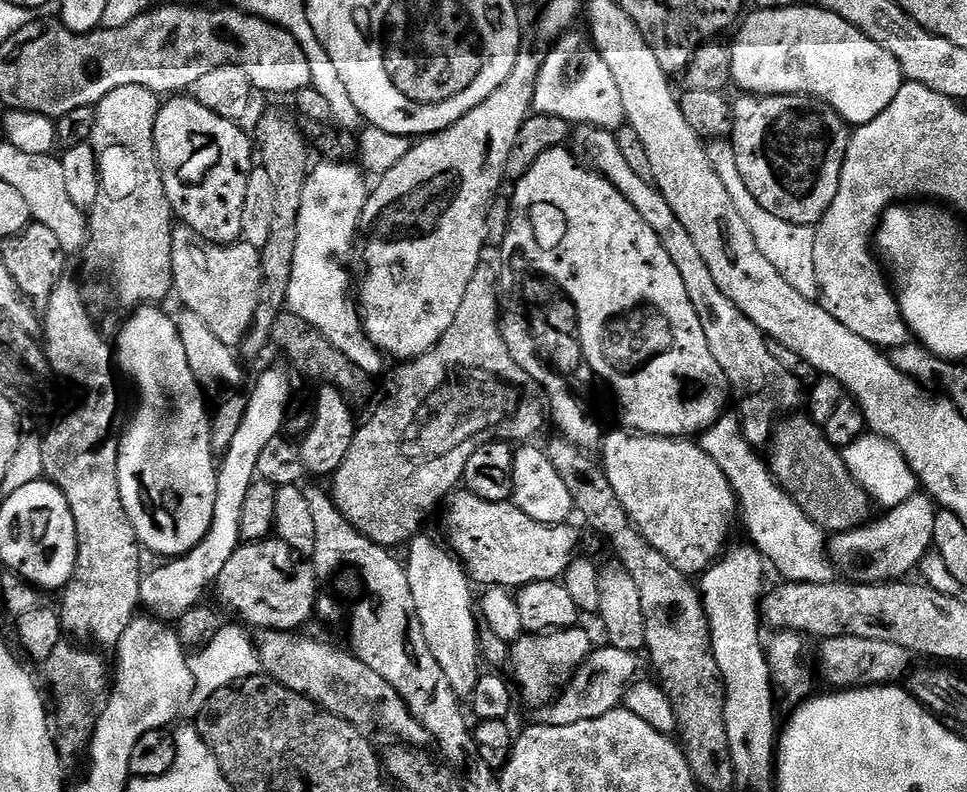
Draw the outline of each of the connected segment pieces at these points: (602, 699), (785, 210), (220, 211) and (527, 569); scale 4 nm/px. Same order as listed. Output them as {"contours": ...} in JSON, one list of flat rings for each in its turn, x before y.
{"contours":[[[597,647,584,659,584,665,574,673,568,687,548,707,539,709,539,723,574,726,574,722,602,718,602,714,610,714,623,705,628,685,641,675,639,672,640,660,634,653,627,652,624,648]],[[803,94,798,96,737,95,732,104,732,156,736,159,736,172,740,175,743,191,754,198,761,213,782,218,791,224,815,226,826,214,834,194,848,149,849,125,829,104]],[[191,94,169,95,161,103,154,128,162,182,173,213,181,225,194,229,205,240,213,240,216,244,234,244,244,235,246,190,248,175,254,167,254,144,248,141,247,134,240,128,243,127,237,121,227,120,214,110,207,109]],[[467,490,455,495,447,501,447,543,477,585,519,590,539,580,559,581,573,567,580,536,567,523,548,527,528,517,512,502,486,502]]]}

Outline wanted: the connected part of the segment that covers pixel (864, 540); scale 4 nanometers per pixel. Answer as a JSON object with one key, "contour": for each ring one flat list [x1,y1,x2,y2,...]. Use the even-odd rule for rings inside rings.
{"contour":[[913,494,901,504,889,507,888,516,849,532,837,532,826,540,826,555,837,569,845,572,849,581,857,584,887,584,900,582,912,567,932,548,934,518,938,508,931,496]]}

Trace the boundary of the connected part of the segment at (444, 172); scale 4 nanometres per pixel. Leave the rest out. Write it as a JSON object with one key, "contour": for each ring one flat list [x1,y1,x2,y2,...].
{"contour":[[528,46,521,47,510,78,506,78,506,82,502,82,502,86,498,86,498,90,494,90,494,94,490,94,490,98,486,98,486,102,474,106,474,110,470,110,462,118,458,118,458,122,454,122,446,130,436,132,433,136,417,139,413,143,410,154,406,154,406,158,402,158,402,162,398,162,398,166,394,166,394,170,379,177,375,181,376,188,374,184,374,187,369,191,368,201,364,207,364,213,360,215,359,223,359,227,364,228,365,240,364,281,361,284,359,281,358,284,358,307,360,319,364,321,364,332,370,338,373,346,380,349,385,357,393,356,396,362,414,360,417,356,426,354,442,338,442,334,446,334,446,330,450,330,450,322,454,322,454,314,458,314,458,306,462,306,462,297,466,295,466,286,470,286,471,269,481,263,483,256,480,255,483,254,484,248,486,249,484,235,486,234,488,207,492,205,492,199,501,191,500,183,505,183,506,158,510,158,510,150,514,146,514,138,518,138,518,130,522,130,522,122,530,115,538,74,543,64,542,52,536,48,528,48]]}

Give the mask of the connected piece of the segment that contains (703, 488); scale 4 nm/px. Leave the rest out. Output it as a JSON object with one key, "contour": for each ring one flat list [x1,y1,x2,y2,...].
{"contour":[[623,431,612,432,609,436,607,433,602,440,604,473,606,478,610,478,610,486,614,486,614,494,618,494,618,502,622,502,628,517,650,542,650,546,654,546,654,550,666,554,678,570,689,574,703,573,729,547,728,535,732,527,738,524,736,495,726,474,722,474,718,462,714,462,714,458,710,458,710,454,703,452,699,443,691,439]]}

